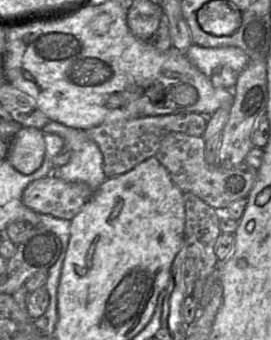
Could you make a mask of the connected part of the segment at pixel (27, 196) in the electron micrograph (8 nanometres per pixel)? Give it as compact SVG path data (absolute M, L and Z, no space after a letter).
M52 175L32 181L23 191L22 202L38 214L48 214L70 221L92 197L94 190L83 182L68 182Z

